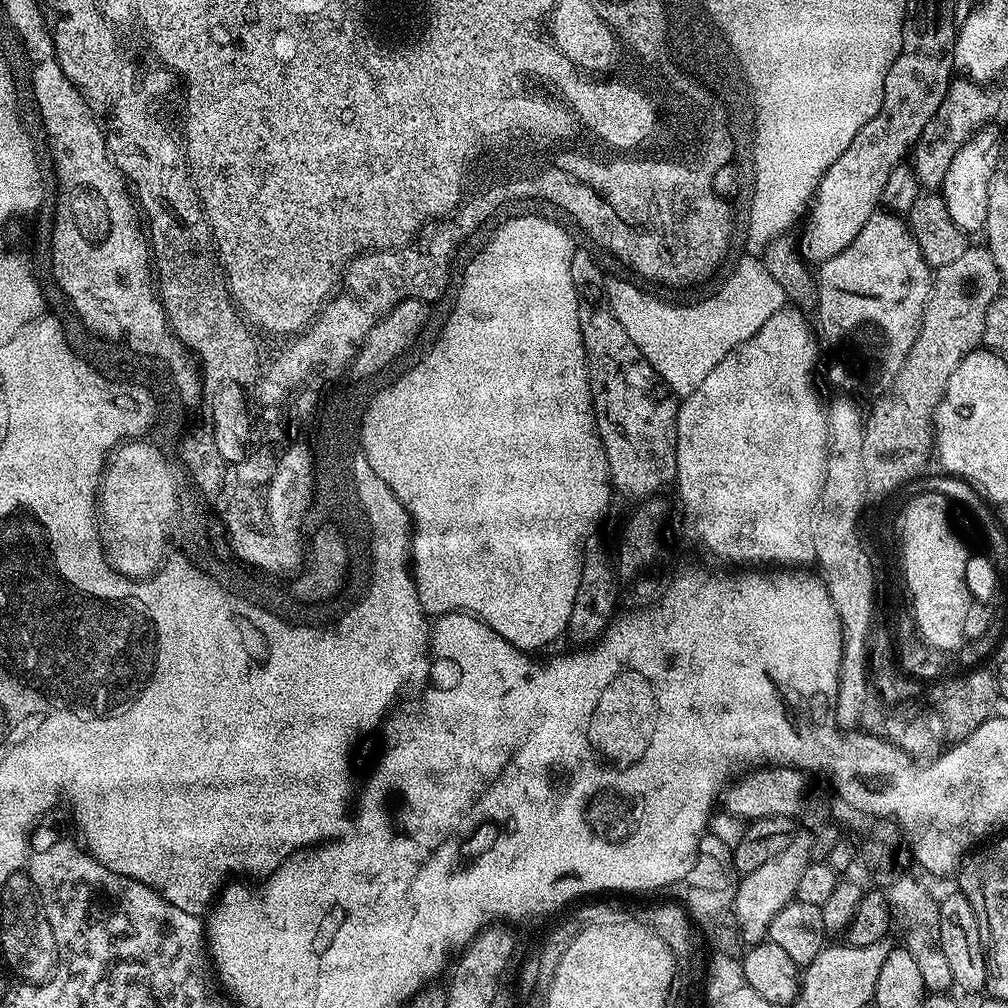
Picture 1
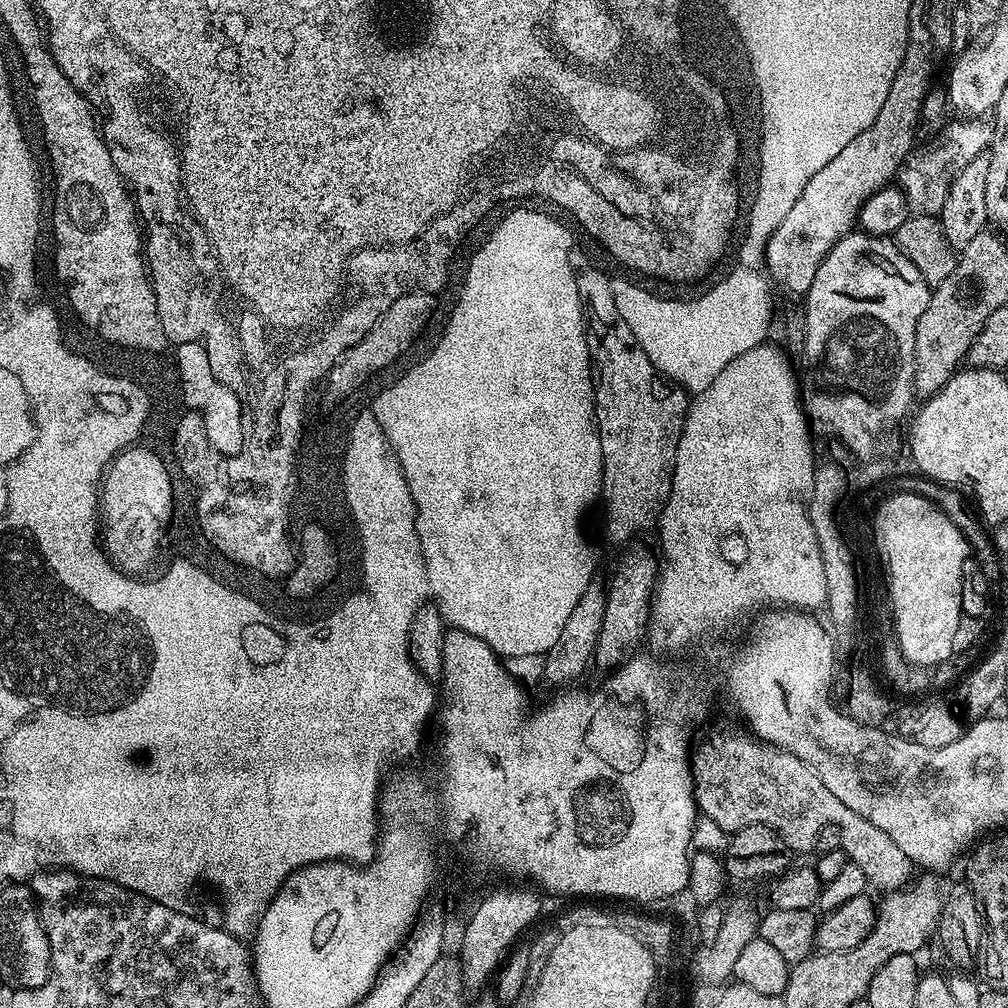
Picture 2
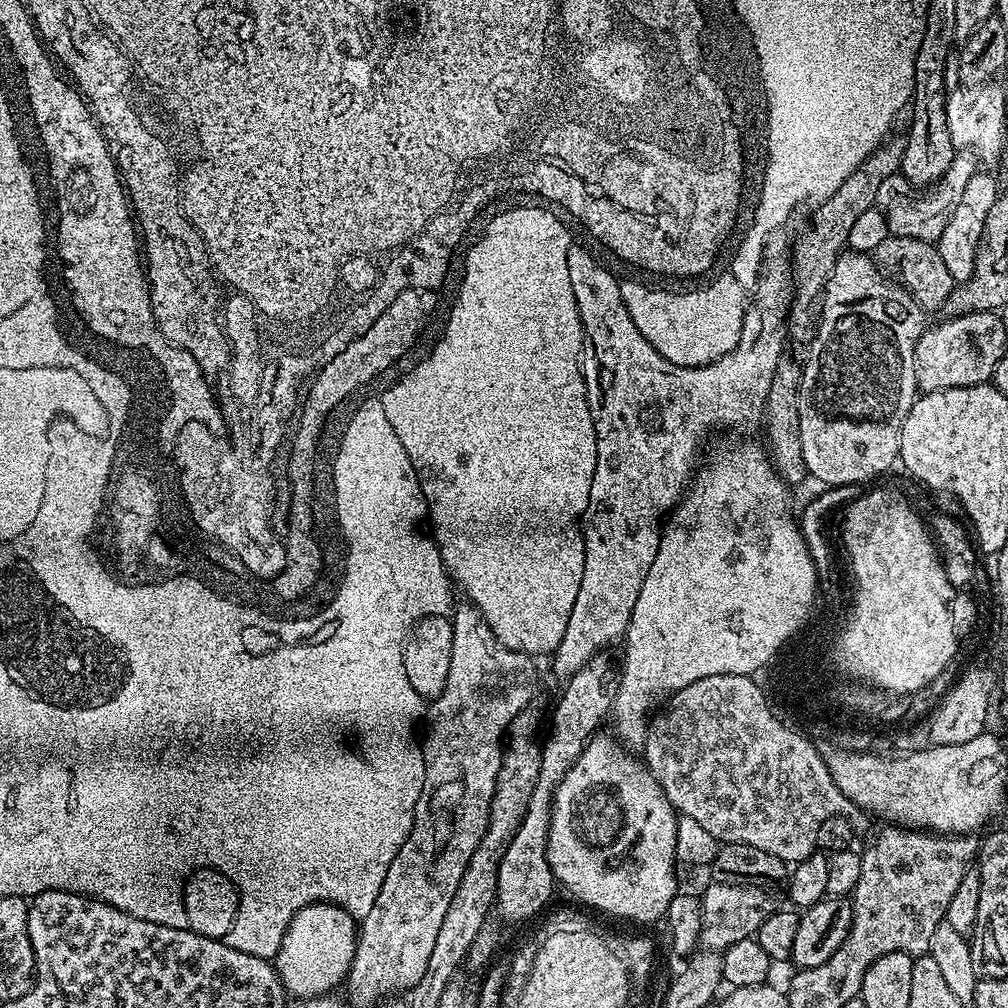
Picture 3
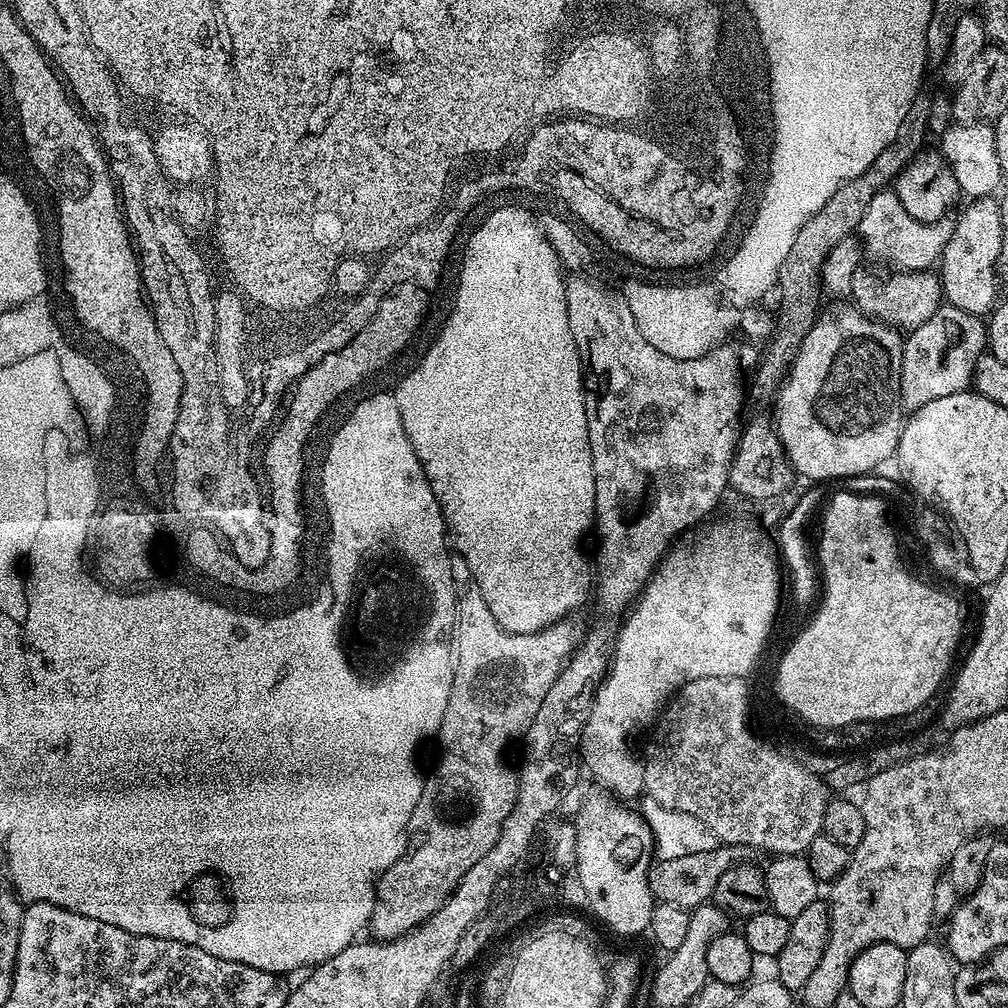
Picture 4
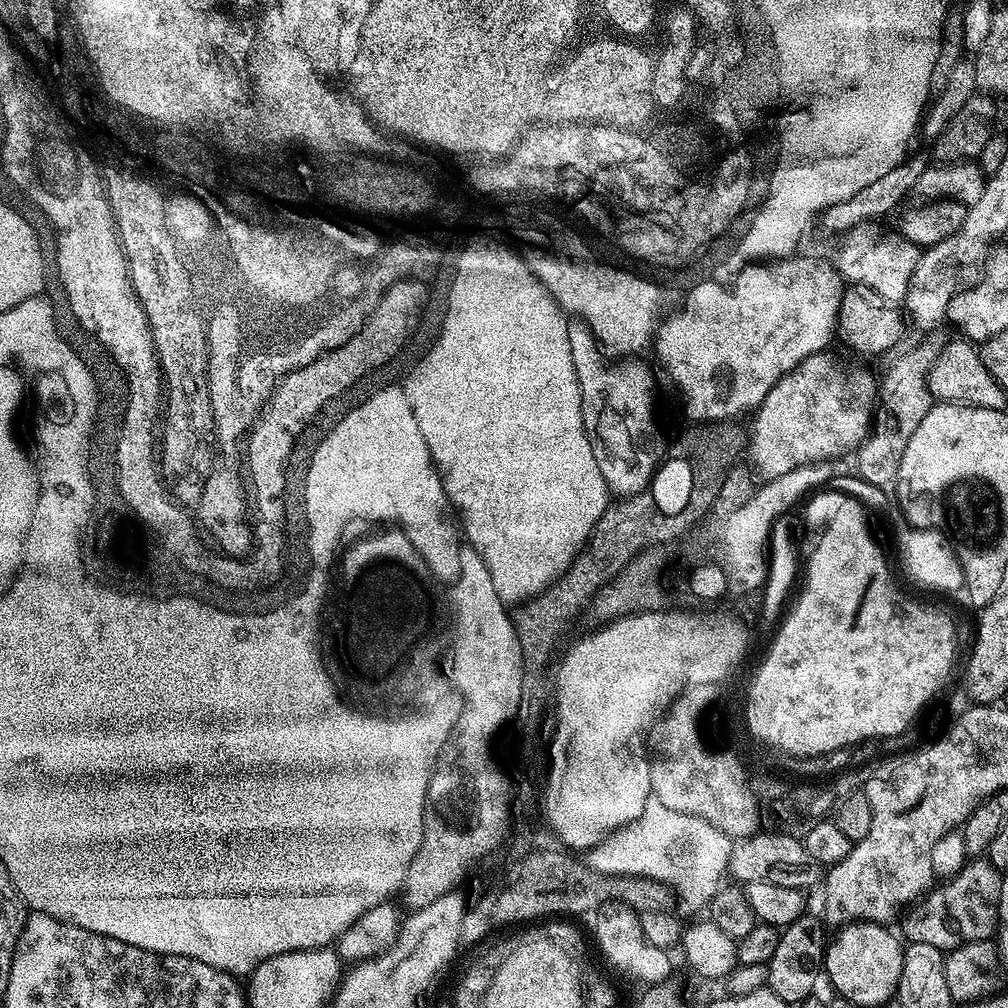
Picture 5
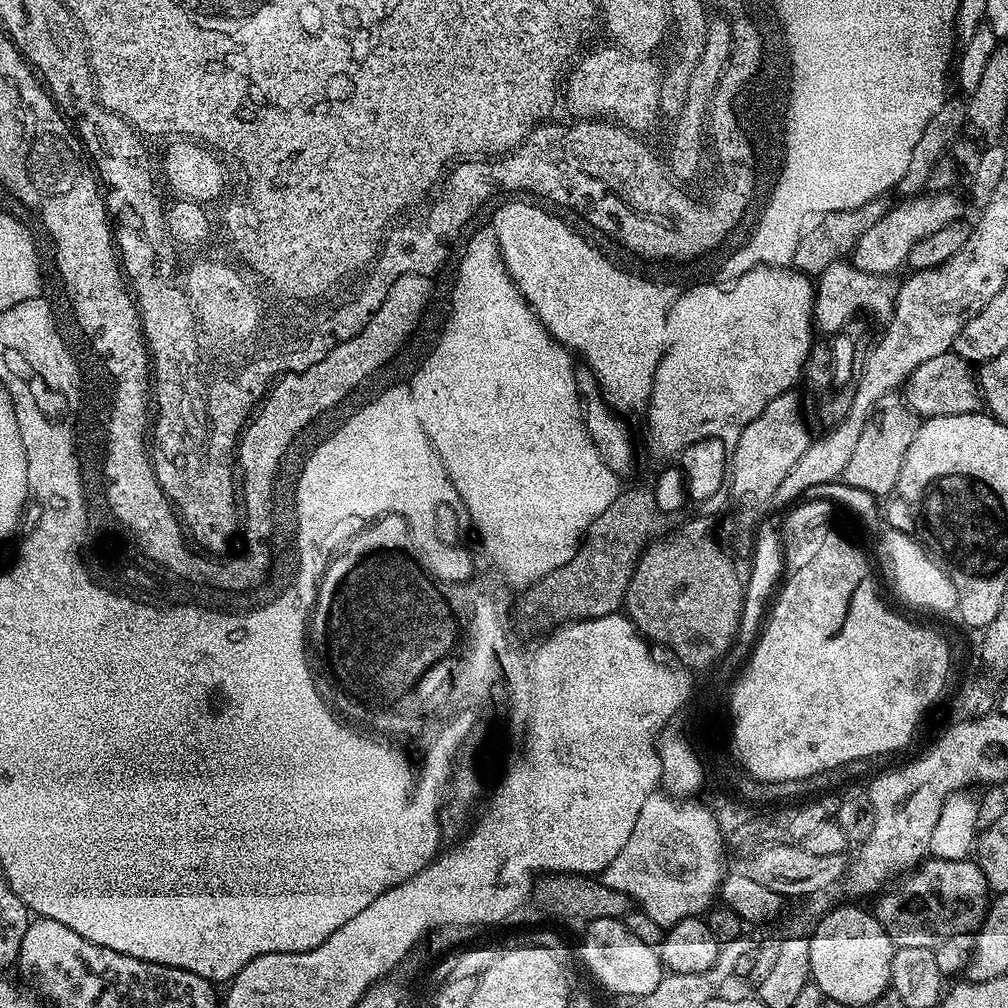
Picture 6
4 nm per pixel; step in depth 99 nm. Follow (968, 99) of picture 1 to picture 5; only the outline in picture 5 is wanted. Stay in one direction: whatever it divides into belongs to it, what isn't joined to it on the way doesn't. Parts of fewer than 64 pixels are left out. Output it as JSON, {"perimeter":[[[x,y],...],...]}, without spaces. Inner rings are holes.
{"perimeter":[[[875,219],[863,220],[843,233],[841,240],[844,241],[840,244],[840,253],[834,256],[834,263],[845,281],[864,290],[873,288],[881,296],[881,301],[903,301],[908,294],[908,283],[914,274],[914,266],[918,266],[920,261],[921,249],[901,236],[899,231],[883,232],[877,224]]]}

